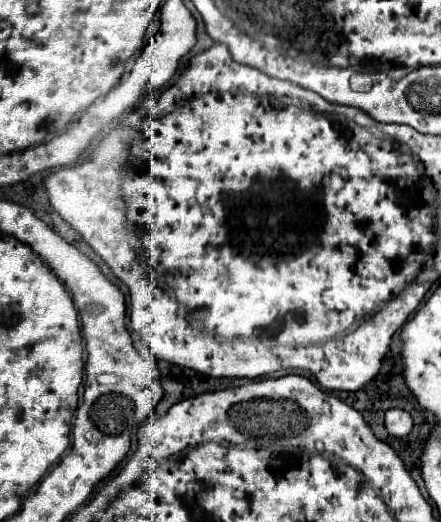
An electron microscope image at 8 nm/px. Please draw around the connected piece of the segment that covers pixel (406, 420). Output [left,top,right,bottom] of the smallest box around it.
[385,408,413,438]

